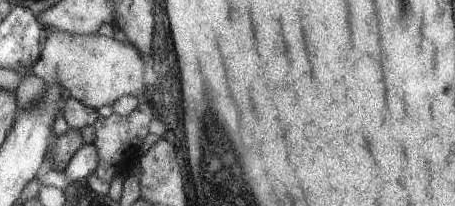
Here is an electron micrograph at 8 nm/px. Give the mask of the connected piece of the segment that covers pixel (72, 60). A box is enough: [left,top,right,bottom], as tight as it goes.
[32,29,147,109]

